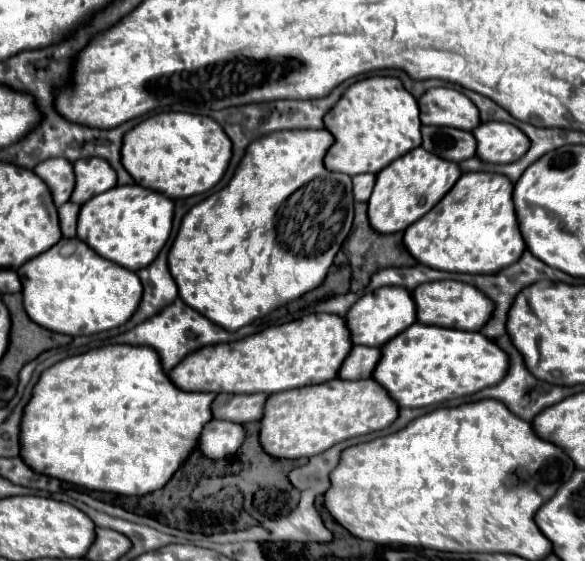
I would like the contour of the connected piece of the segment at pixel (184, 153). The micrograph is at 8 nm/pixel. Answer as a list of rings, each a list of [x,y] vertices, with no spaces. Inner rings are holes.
[[[158,113],[140,121],[124,135],[122,165],[134,181],[170,199],[186,199],[212,189],[228,169],[232,141],[224,129],[206,115]]]

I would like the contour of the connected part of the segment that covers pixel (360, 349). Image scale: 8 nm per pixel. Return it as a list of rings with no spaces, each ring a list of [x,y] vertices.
[[[356,345],[344,365],[340,367],[340,379],[368,379],[372,375],[372,367],[376,367],[376,359],[380,359],[378,347]]]

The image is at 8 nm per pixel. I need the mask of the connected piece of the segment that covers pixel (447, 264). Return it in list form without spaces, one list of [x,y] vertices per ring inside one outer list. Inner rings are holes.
[[[462,173],[460,183],[456,183],[456,187],[452,187],[440,203],[436,203],[436,211],[428,211],[420,223],[412,223],[412,227],[404,231],[404,245],[420,263],[442,271],[496,273],[502,267],[516,263],[524,253],[526,243],[518,229],[518,219],[512,205],[512,187],[512,181],[500,173]]]

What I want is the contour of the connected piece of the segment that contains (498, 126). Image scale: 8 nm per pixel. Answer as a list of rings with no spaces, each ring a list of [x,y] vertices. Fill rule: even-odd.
[[[486,121],[474,131],[478,141],[476,155],[486,163],[512,163],[518,161],[530,147],[530,139],[512,123]]]

